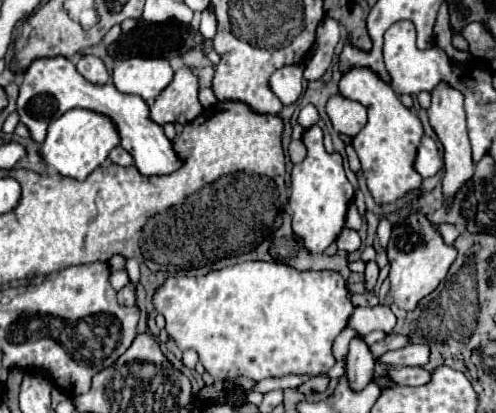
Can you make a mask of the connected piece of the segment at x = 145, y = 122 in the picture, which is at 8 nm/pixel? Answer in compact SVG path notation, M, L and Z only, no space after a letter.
M54 56L54 58L36 58L22 72L20 94L16 100L16 112L20 114L20 124L30 130L30 138L38 144L46 138L46 128L52 120L60 118L70 108L88 108L102 112L112 118L120 132L120 144L134 158L134 166L142 176L164 176L178 170L184 160L176 154L172 142L164 136L162 128L148 118L148 106L140 96L130 96L118 92L112 82L104 86L90 84L72 64L70 58Z

